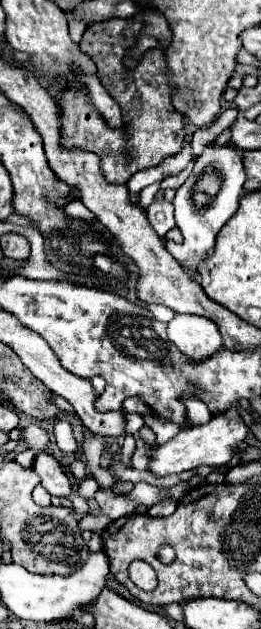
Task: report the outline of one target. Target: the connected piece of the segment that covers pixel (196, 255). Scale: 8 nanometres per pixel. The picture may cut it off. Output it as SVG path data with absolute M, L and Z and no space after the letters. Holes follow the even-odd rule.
M211 142L211 144L205 146L203 154L197 156L195 168L193 168L191 176L189 176L187 182L177 190L175 200L173 200L173 204L175 204L175 222L177 222L177 226L179 226L181 232L183 232L183 244L181 244L181 246L169 246L169 248L167 248L167 250L169 250L181 264L185 264L185 268L189 268L191 272L197 272L197 270L199 270L199 266L201 266L201 262L205 260L207 252L215 246L215 236L217 236L217 232L219 232L219 230L227 224L227 220L237 212L237 208L239 208L239 198L243 196L243 184L245 184L245 168L243 168L241 156L239 156L239 152L237 152L235 146L229 146L229 144L219 146L217 142ZM207 166L213 166L213 168L221 174L223 182L221 182L221 188L219 188L217 196L215 196L209 204L205 204L203 208L197 208L197 204L195 204L195 200L193 200L193 192L195 192L197 178L203 174L203 170L205 170Z

